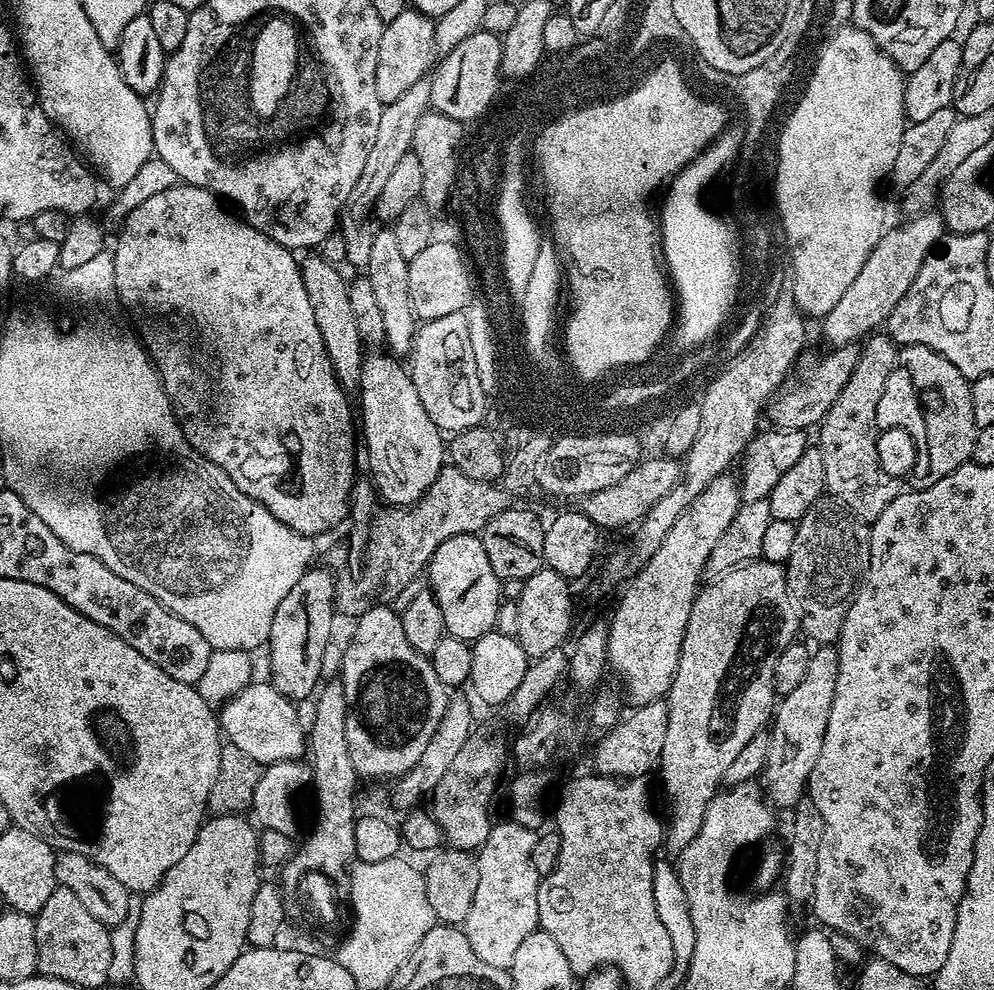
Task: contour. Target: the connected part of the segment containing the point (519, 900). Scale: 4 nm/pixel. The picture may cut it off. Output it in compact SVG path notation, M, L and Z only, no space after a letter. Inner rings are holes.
M506 820L500 824L495 823L486 842L476 852L476 865L478 866L478 890L474 890L474 902L470 902L470 914L466 914L462 925L466 934L466 942L474 949L474 954L482 958L495 968L511 969L514 962L514 954L522 941L530 938L532 932L540 926L538 918L538 886L541 876L534 869L532 860L533 842L536 834L533 829L523 827L513 820Z

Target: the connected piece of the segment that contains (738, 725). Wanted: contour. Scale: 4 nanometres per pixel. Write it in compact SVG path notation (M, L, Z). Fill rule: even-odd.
M768 559L751 560L739 568L731 568L723 576L715 577L701 587L692 603L690 622L686 622L686 634L682 638L678 670L666 697L666 742L662 742L658 765L660 780L668 795L666 844L673 850L687 846L698 830L702 830L702 818L706 818L710 802L721 791L730 762L746 750L754 734L769 727L778 703L774 690L774 666L782 650L797 639L798 625L794 606L788 604L785 565Z

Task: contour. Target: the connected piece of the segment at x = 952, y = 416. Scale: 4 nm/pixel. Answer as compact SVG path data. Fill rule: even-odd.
M903 345L898 352L898 364L910 374L922 406L926 422L926 450L930 450L930 477L941 480L972 459L977 430L972 385L954 362L946 362L942 354L926 346Z

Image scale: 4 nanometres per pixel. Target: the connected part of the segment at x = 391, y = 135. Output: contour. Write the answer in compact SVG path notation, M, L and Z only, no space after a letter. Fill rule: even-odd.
M425 78L414 82L402 98L398 98L393 104L384 105L382 118L378 118L378 134L374 136L374 146L370 148L370 154L366 158L366 167L362 170L362 178L358 178L354 190L350 190L350 198L346 202L338 228L346 242L347 263L357 264L358 269L364 270L367 260L370 258L370 250L373 249L378 221L376 218L376 203L378 194L390 178L394 166L398 161L412 150L414 138L414 126L418 126L418 118L422 118L424 112L429 111L432 99L431 79Z

